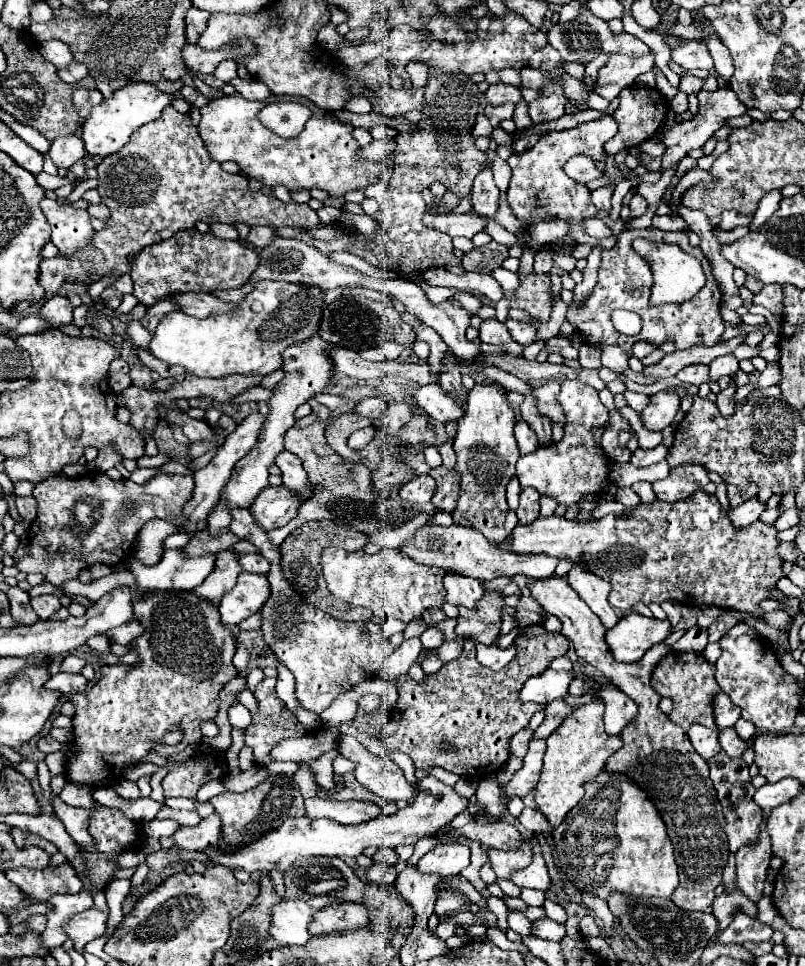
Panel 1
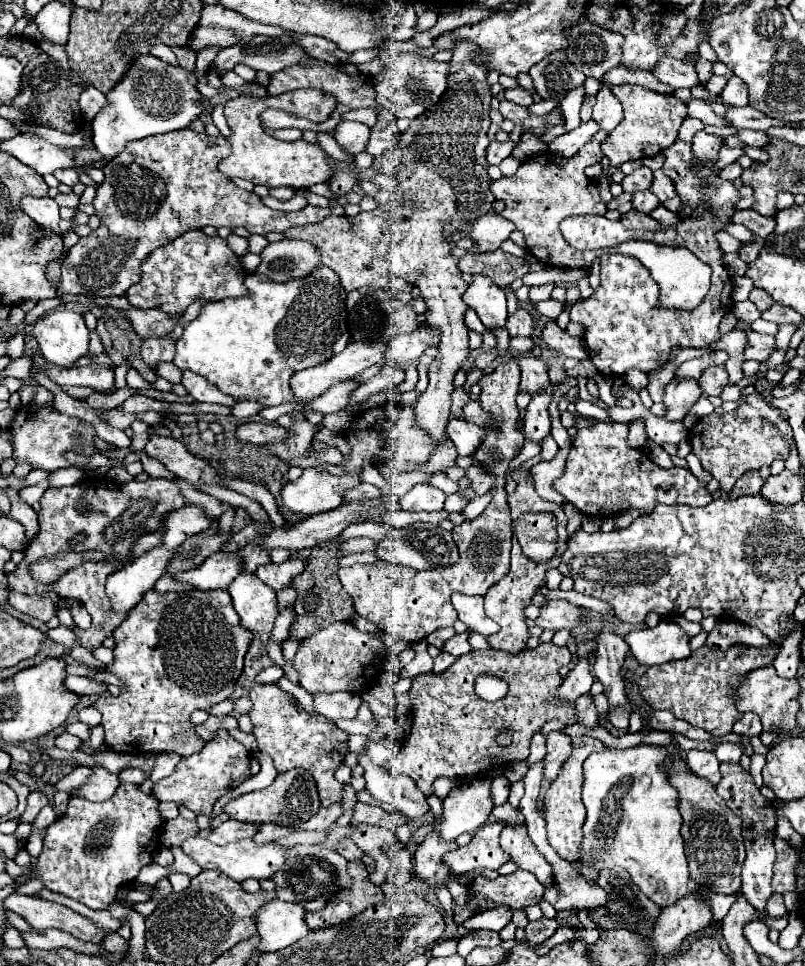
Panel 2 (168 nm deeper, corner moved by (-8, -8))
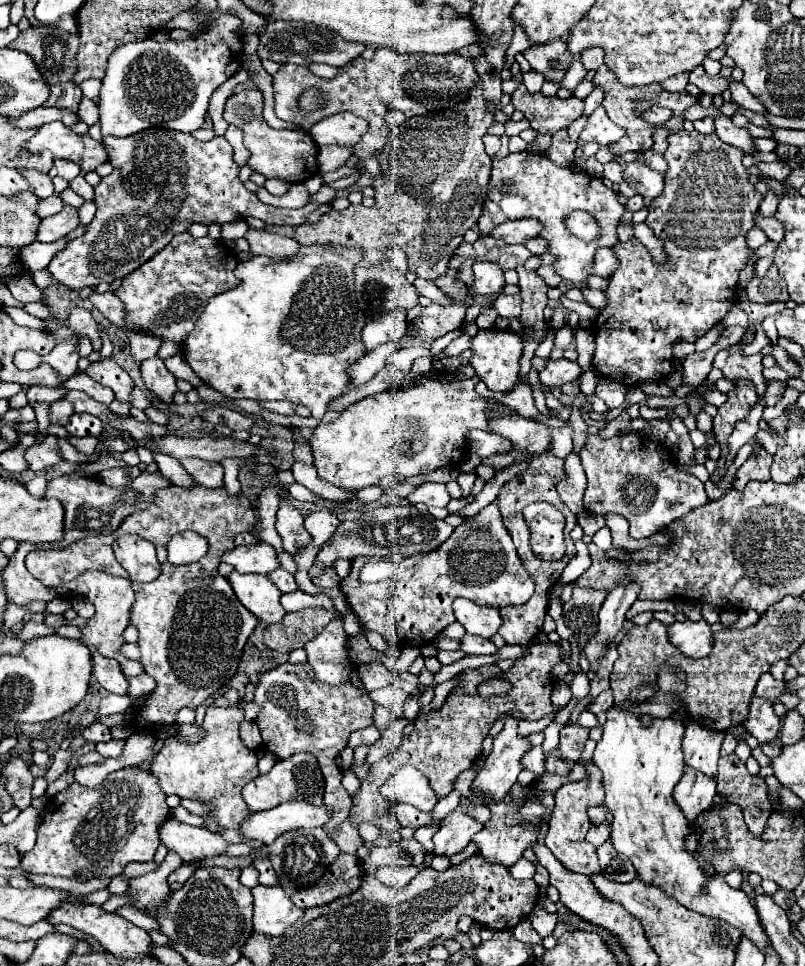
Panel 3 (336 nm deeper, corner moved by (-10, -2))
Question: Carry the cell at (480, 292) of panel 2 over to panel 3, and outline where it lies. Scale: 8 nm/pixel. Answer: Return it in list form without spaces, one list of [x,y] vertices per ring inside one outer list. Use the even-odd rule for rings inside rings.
[[[477,261],[473,265],[473,273],[475,273],[475,283],[471,285],[471,291],[475,295],[493,295],[501,291],[505,285],[503,269],[497,263]]]

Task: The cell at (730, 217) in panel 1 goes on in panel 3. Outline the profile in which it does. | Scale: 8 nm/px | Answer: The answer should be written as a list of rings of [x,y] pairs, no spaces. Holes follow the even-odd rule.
[[[757,213],[755,223],[757,223],[757,227],[761,227],[761,229],[767,233],[767,237],[769,237],[771,241],[779,243],[779,241],[783,239],[783,225],[781,225],[777,219],[773,219],[773,217],[767,219],[767,217],[761,217],[761,215]]]

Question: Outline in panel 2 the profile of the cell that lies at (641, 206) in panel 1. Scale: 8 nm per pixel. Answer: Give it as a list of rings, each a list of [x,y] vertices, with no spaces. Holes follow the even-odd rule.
[[[643,191],[643,193],[635,193],[633,195],[633,205],[635,205],[637,211],[649,215],[659,205],[659,199],[651,191]]]

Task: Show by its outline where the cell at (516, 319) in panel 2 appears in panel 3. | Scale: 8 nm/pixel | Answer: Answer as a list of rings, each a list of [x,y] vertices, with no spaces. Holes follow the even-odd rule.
[[[501,293],[493,303],[501,317],[517,317],[521,315],[521,295],[505,295]]]

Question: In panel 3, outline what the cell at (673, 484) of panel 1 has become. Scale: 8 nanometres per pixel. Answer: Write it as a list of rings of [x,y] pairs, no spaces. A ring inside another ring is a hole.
[[[627,433],[605,441],[599,435],[589,435],[579,457],[587,475],[585,509],[599,515],[615,513],[625,517],[633,539],[651,537],[675,519],[707,503],[703,483],[695,475],[675,469],[673,451],[647,435]]]

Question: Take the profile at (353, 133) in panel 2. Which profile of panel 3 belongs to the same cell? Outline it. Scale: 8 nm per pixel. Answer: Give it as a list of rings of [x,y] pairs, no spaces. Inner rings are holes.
[[[339,145],[321,147],[321,149],[319,149],[319,155],[317,155],[319,171],[321,171],[321,173],[335,171],[335,169],[343,167],[345,161],[347,161],[351,155],[353,155],[353,149],[351,149],[351,147],[339,147]]]

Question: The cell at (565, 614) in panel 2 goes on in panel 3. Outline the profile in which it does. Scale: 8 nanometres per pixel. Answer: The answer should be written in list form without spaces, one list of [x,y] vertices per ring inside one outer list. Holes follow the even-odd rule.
[[[575,587],[571,599],[563,605],[565,625],[583,637],[591,637],[595,633],[595,627],[599,621],[597,613],[605,597],[607,597],[605,591]]]

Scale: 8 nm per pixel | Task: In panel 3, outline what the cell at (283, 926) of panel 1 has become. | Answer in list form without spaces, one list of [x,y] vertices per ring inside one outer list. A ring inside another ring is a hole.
[[[257,885],[253,893],[253,931],[265,935],[281,935],[291,923],[295,923],[303,911],[293,905],[291,897],[281,887]]]

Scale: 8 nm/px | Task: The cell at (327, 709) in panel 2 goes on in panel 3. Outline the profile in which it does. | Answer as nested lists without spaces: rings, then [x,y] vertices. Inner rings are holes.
[[[233,571],[229,575],[229,583],[237,595],[237,599],[265,625],[281,621],[285,617],[285,609],[279,603],[281,591],[271,583],[265,575],[241,575]]]

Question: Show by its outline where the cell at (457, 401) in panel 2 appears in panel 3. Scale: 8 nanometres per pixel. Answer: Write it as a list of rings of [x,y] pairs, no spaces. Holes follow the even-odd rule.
[[[435,371],[429,373],[431,375],[407,389],[367,397],[343,411],[335,421],[319,423],[309,437],[319,475],[335,487],[355,491],[377,485],[387,475],[413,477],[429,473],[463,459],[467,453],[467,431],[491,431],[487,411],[495,409],[499,415],[515,413],[505,405],[477,395],[477,375],[457,381],[445,379]]]

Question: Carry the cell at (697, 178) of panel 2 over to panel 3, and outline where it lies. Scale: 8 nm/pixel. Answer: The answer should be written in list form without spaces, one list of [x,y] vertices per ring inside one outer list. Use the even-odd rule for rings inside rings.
[[[683,131],[669,135],[669,147],[665,151],[669,169],[665,173],[665,189],[659,199],[649,205],[647,225],[657,237],[665,241],[667,263],[665,267],[651,265],[651,253],[637,239],[617,243],[613,251],[619,255],[619,269],[609,277],[607,297],[609,303],[597,317],[597,347],[593,355],[593,367],[601,375],[621,381],[625,385],[637,385],[639,381],[661,381],[671,373],[671,349],[681,337],[695,343],[697,337],[705,335],[717,325],[727,311],[735,305],[739,271],[747,263],[751,249],[745,243],[745,235],[755,227],[755,213],[763,199],[749,181],[749,173],[743,167],[743,151],[723,143],[715,133],[701,135],[697,131]]]

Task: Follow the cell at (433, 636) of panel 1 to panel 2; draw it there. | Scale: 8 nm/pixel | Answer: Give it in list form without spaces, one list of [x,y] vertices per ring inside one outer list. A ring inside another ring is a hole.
[[[461,633],[461,635],[455,635],[455,637],[447,639],[445,645],[443,645],[443,651],[451,653],[451,655],[455,655],[455,657],[461,657],[461,655],[469,653],[471,647],[469,647],[469,643],[467,643],[467,637],[469,637],[467,633]]]

